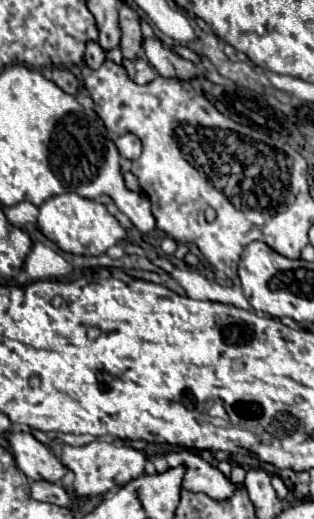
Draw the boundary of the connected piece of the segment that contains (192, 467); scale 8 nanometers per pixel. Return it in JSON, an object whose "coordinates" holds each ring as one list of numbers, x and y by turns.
{"coordinates":[[190,451,180,453,166,453,162,457,150,457,156,465,156,471,166,471,168,465,184,465,186,475,182,487,188,491,202,491,214,501,226,501,234,495,238,489,236,483,230,481,230,477,222,475,216,465,204,461,200,455]]}

